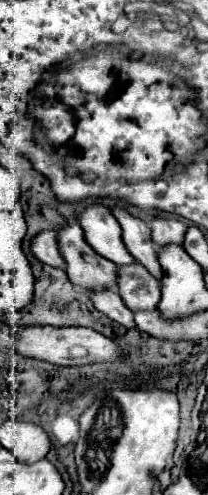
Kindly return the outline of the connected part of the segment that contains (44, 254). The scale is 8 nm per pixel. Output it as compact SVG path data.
M46 230L40 232L34 240L32 240L32 248L34 248L34 256L38 256L40 262L54 266L54 268L62 268L64 270L64 258L58 250L58 242L56 242L56 234Z

